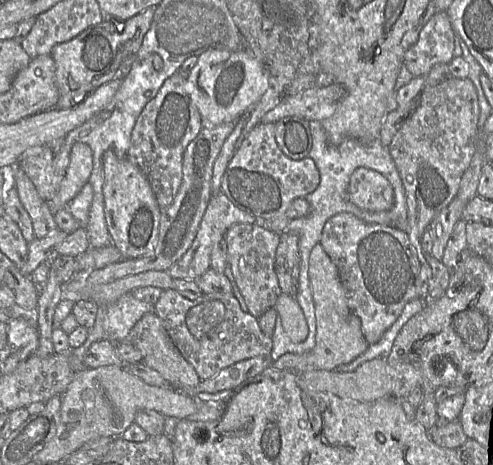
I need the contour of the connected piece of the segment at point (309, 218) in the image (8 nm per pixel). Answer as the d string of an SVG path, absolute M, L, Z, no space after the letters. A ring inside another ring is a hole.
M313 120L309 121L309 127L312 135L312 147L308 156L315 162L315 165L319 171L320 182L316 190L305 197L310 206L309 214L301 218L290 220L288 222L288 227L286 227L285 230L286 232L295 233L299 239L299 252L301 260L298 276L298 289L295 299L304 313L309 332L304 341L293 343L284 332L281 317L277 313L275 329L272 335L272 350L270 353L272 361L277 360L286 353L302 354L308 352L312 350L315 345L316 317L311 284L309 280L309 257L312 248L319 243L323 227L329 218L338 213L346 212L353 214L367 223L387 225L405 232L407 227L405 191L395 163L389 153L388 146L383 146L379 139L374 140L371 143L363 143L356 139L347 139L340 145L334 146L328 142L321 122ZM359 167L375 170L385 176L390 182L394 191L394 206L390 210L371 213L357 207L348 200L347 188L349 180L355 169Z

